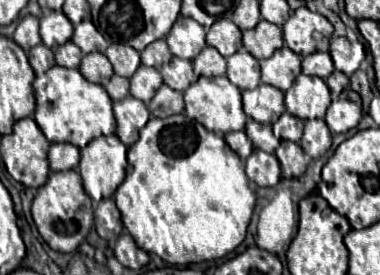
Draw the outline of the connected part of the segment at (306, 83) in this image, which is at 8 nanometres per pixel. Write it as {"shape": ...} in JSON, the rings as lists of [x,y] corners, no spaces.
{"shape":[[[299,74],[293,86],[285,92],[287,110],[301,120],[325,118],[325,110],[329,104],[331,104],[329,86],[315,76]]]}

